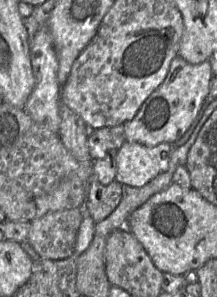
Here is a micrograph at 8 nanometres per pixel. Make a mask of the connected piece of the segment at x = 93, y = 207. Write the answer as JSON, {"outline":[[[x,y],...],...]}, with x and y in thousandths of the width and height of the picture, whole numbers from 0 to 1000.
{"outline":[[[424,603],[401,660],[373,700],[401,707],[438,751],[493,734],[548,690],[562,667],[562,620],[521,606],[498,623]]]}

